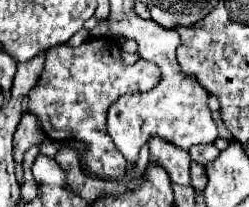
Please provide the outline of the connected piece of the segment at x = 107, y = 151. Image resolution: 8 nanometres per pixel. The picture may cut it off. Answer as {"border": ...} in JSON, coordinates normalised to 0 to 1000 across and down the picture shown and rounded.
{"border":[[[369,184],[313,232],[249,213],[185,251],[177,348],[112,454],[112,531],[153,560],[177,628],[185,609],[193,628],[273,628],[289,667],[345,686],[353,725],[321,754],[321,792],[345,792],[369,841],[482,860],[506,831],[514,783],[482,754],[466,696],[450,696],[450,667],[434,657],[434,531],[482,464],[602,435],[635,386],[643,338],[602,300],[554,290],[538,319],[506,319],[482,280],[466,184]]]}

